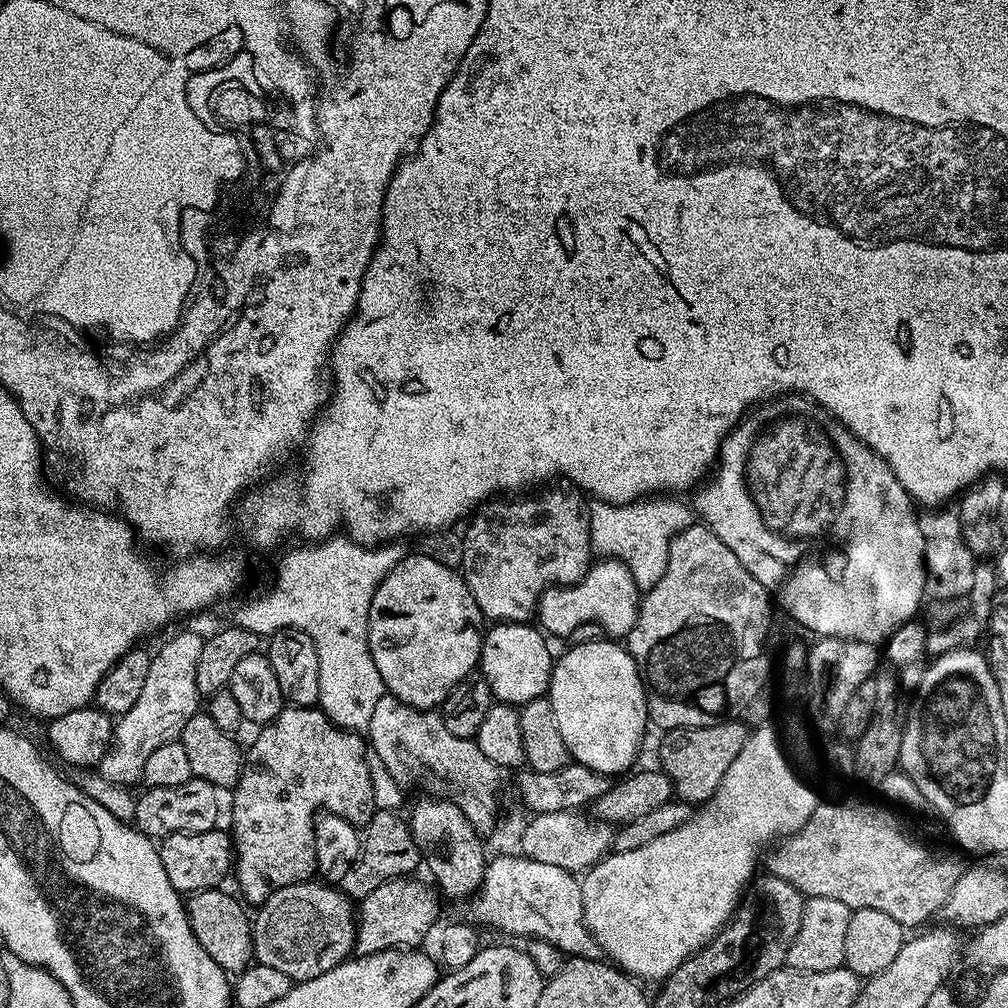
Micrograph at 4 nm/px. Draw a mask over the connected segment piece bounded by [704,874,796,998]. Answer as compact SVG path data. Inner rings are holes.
M764 874L764 877L760 881L758 880L745 891L740 903L736 905L735 912L737 914L750 912L750 930L748 930L748 934L744 938L740 956L728 970L724 970L726 974L720 972L712 980L708 980L708 984L704 986L704 994L708 998L715 995L724 996L723 998L731 997L733 995L732 987L735 984L740 984L741 989L750 988L762 978L769 976L770 973L779 972L781 968L785 967L790 942L794 942L796 935L788 934L786 936L784 916L780 916L780 912L776 912L776 894L772 892L772 886L782 882L782 886L786 888L786 881L771 874ZM722 974L726 978L722 978Z

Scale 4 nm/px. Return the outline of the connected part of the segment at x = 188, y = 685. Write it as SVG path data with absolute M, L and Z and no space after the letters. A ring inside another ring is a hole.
M180 632L177 636L170 637L157 652L151 653L150 671L146 674L146 683L142 685L142 694L138 698L138 702L134 702L134 706L130 710L126 710L126 714L122 714L115 721L112 730L112 744L98 765L99 775L115 784L139 785L141 783L140 775L150 754L154 754L154 750L158 750L158 746L166 746L166 742L180 739L182 726L186 726L186 722L190 722L190 718L194 718L194 714L201 711L202 708L202 697L198 694L198 682L194 682L194 677L204 641L205 637L199 636L196 632Z

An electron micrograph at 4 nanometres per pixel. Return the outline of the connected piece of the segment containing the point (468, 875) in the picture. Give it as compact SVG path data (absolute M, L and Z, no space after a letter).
M427 798L412 808L412 817L407 817L407 826L420 851L423 863L432 871L439 891L448 896L464 896L475 893L484 878L486 855L477 839L478 833L472 827L462 810L449 800Z

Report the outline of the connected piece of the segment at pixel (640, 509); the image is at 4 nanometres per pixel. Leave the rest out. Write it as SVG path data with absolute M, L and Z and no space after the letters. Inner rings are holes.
M645 498L629 504L608 504L605 500L596 500L593 508L586 512L586 531L593 553L600 558L622 562L639 588L652 588L658 578L666 574L672 538L694 522L693 509L676 500L679 499Z

